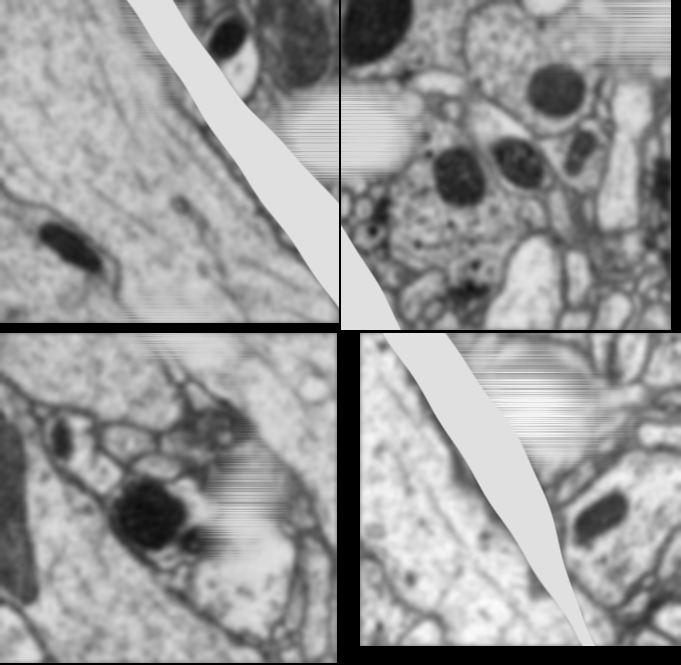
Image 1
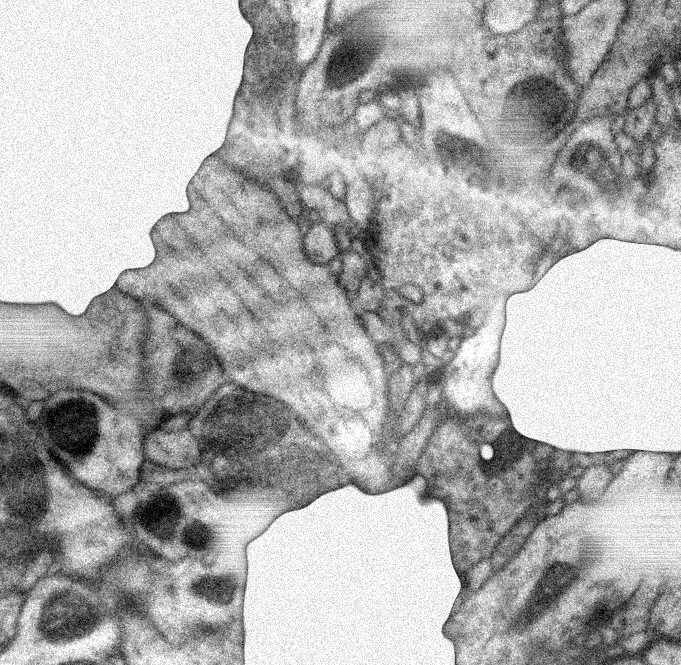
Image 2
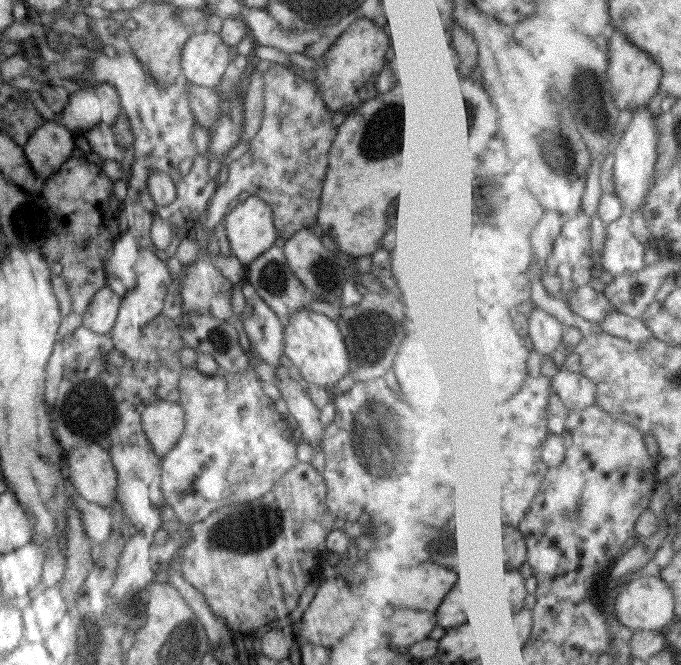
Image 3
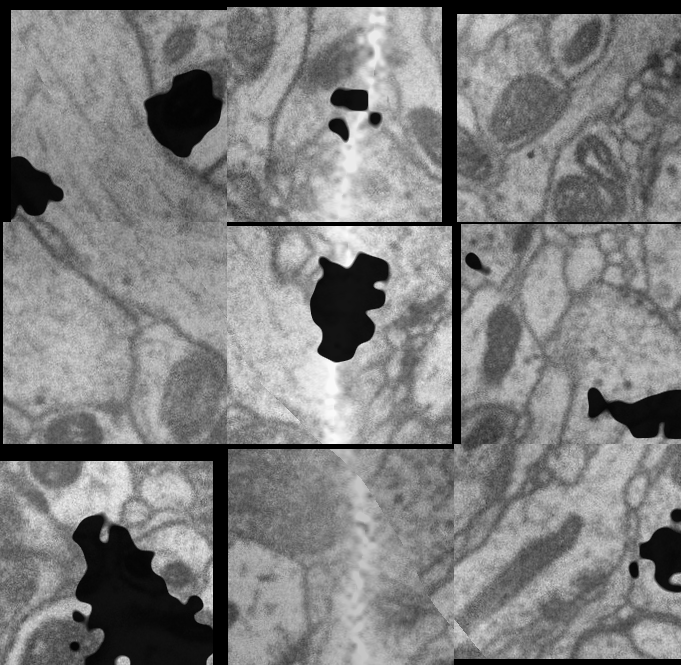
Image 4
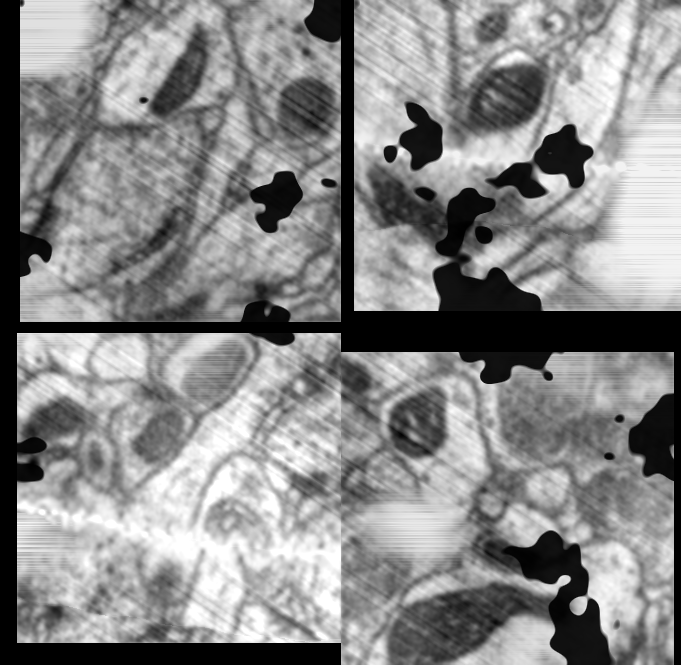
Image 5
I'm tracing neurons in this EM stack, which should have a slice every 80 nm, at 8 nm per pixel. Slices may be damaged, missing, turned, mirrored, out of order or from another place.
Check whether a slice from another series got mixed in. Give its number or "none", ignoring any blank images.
3

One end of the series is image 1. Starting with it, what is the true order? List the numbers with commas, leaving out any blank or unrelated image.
1, 2, 4, 5

